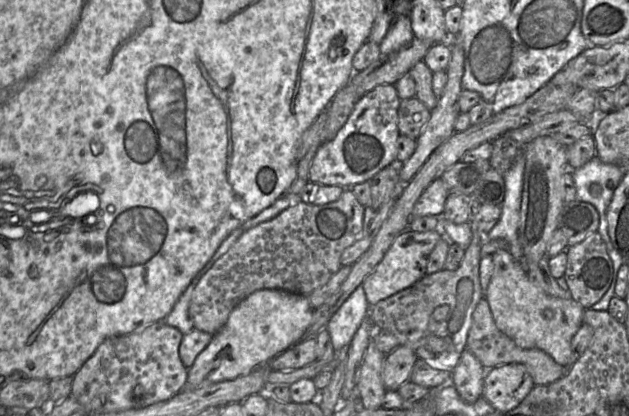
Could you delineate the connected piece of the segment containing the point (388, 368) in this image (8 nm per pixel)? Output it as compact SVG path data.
M399 345L384 360L382 380L386 390L397 391L408 382L418 356L406 347Z

